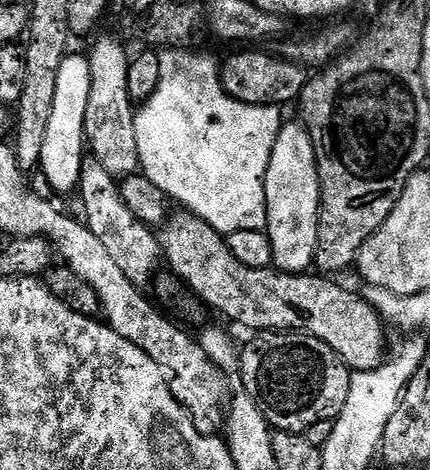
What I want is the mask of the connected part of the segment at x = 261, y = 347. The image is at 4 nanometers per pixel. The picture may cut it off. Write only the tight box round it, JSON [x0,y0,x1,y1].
[239,331,351,434]

